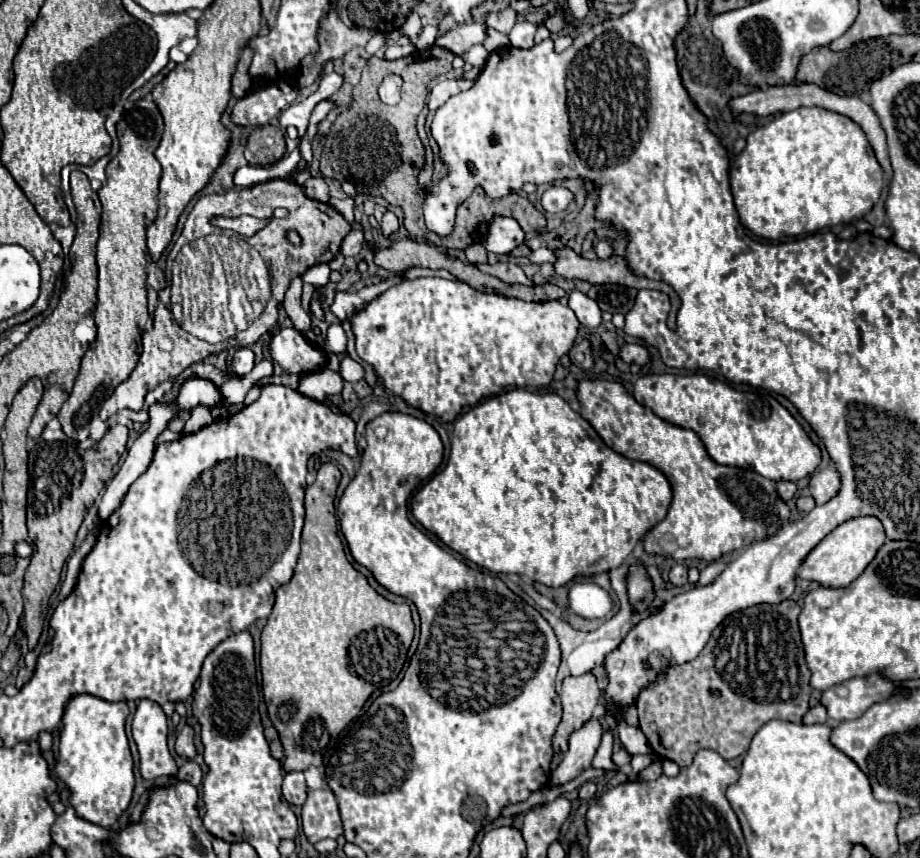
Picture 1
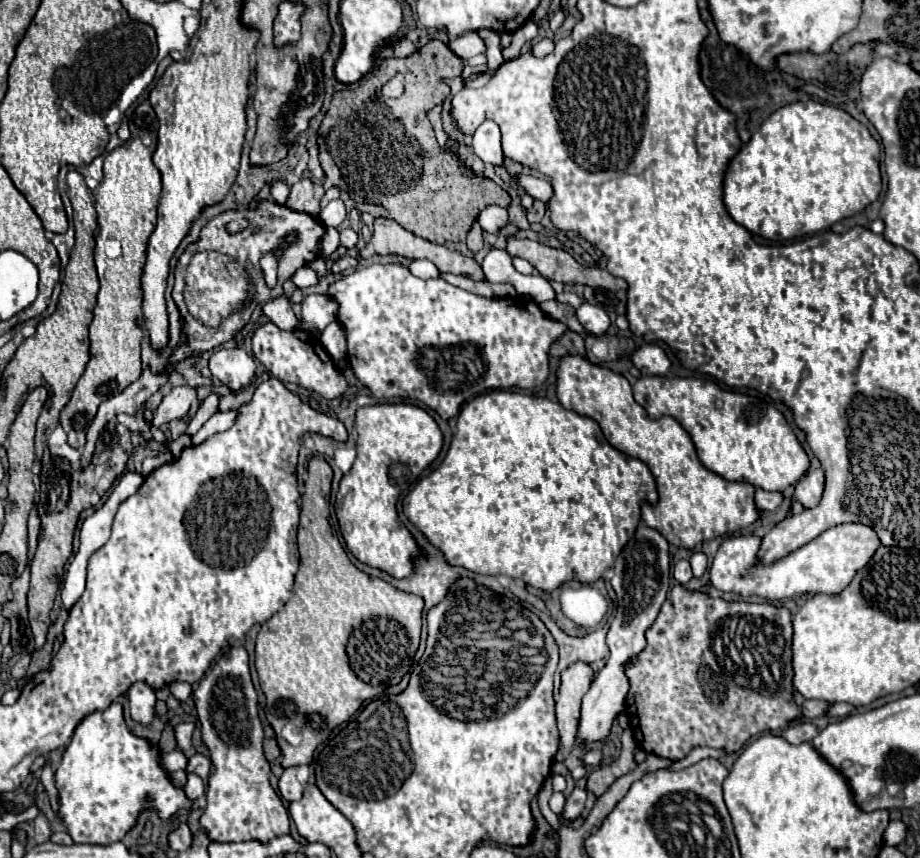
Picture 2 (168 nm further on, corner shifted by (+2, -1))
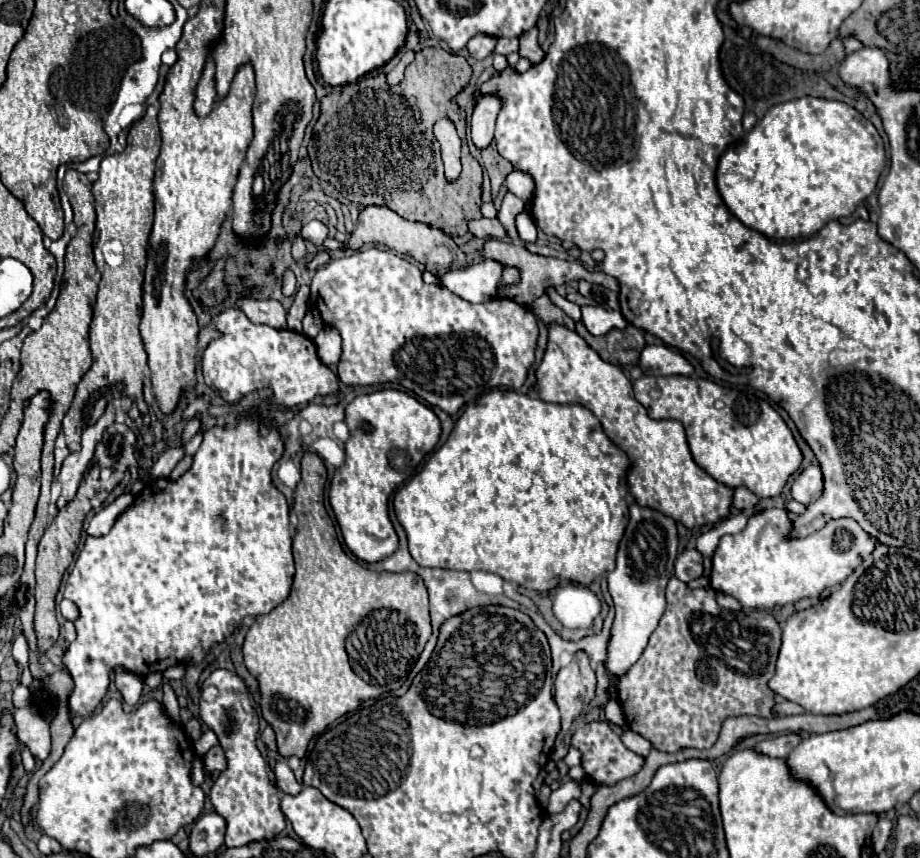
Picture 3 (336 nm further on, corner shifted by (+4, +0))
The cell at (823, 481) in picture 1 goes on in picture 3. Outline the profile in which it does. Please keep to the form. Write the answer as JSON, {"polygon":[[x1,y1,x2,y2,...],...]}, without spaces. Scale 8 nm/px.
{"polygon":[[810,465,806,469,802,469,794,483,792,483,792,497,798,501,798,503,804,503,804,505,810,505,814,503,818,497,822,495,822,473,820,473,820,467,816,465]]}

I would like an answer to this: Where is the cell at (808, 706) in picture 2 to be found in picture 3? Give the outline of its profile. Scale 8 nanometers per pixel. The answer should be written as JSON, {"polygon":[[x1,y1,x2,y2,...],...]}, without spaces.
{"polygon":[[778,701,776,707,774,707,774,713,778,717,784,717,784,715,802,715,806,709,798,703,792,703,792,701]]}

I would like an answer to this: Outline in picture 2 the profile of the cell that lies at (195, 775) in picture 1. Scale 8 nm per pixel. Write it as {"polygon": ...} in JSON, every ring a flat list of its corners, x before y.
{"polygon":[[194,754,194,756,190,758,190,762,188,762,186,772,196,772,202,780,206,780,208,774,210,774,210,768,212,768,212,762,210,762,208,756,204,756,204,754]]}

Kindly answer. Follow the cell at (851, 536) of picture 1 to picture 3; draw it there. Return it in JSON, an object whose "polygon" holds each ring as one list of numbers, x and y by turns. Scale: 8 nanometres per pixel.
{"polygon":[[766,509,758,511,748,519,744,531,736,535,724,535,712,555,712,573,710,585,716,591,728,593,744,609,774,609,786,603,796,603,804,597,820,597,826,589,840,585,872,551,876,539,872,539,854,519,836,519,828,521,824,529,804,537,784,541,784,509]]}

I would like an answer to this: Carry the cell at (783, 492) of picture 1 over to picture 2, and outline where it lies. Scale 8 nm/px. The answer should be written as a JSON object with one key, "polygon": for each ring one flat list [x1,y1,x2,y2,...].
{"polygon":[[756,488,754,494,754,504,760,510,776,510,782,502,782,494,780,492,766,492,762,488]]}

